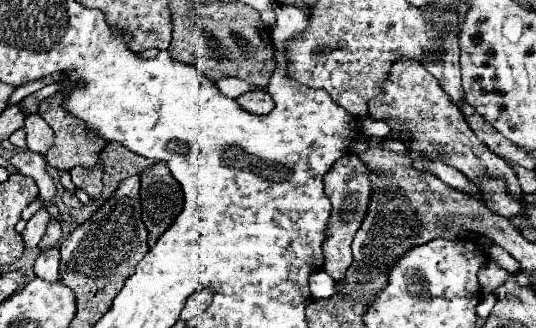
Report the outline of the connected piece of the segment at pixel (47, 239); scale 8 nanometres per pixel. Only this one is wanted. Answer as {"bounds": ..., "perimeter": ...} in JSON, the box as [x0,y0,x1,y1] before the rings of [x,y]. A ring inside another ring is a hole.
{"bounds":[39,219,61,251],"perimeter":[[[51,219],[51,223],[47,225],[47,233],[45,233],[45,237],[41,239],[41,243],[39,243],[39,249],[41,249],[41,251],[53,249],[53,247],[59,245],[59,241],[61,241],[61,225],[59,225],[57,219]]]}

